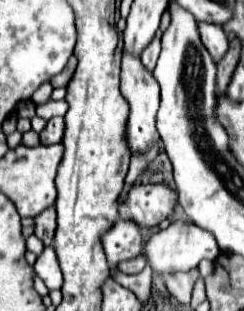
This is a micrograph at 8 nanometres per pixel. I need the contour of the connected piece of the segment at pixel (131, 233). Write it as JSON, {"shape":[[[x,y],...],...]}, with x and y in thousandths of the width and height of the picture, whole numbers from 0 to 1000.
{"shape":[[[480,701],[471,720],[414,765],[447,855],[480,855],[504,836],[529,836],[586,810],[586,752],[578,727],[545,707]]]}

